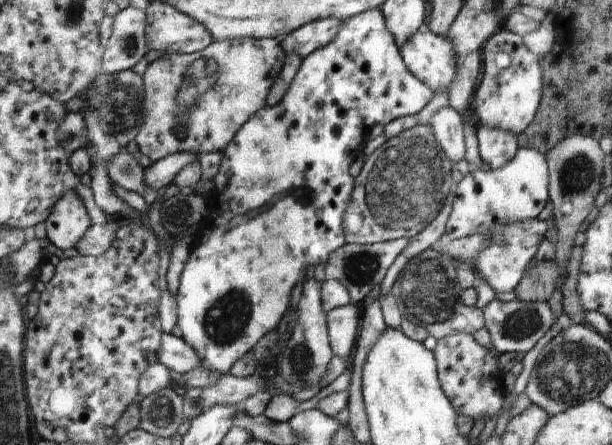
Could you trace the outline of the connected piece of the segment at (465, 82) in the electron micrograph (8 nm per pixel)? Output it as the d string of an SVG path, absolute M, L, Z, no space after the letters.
M478 51L459 60L457 77L450 85L449 98L450 106L460 115L465 114L471 106L469 98L474 94L474 86L482 65Z

